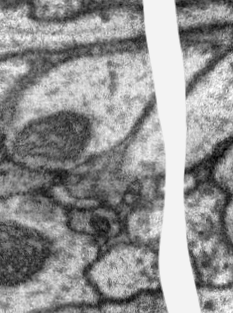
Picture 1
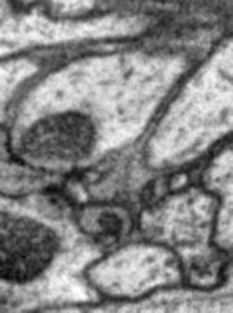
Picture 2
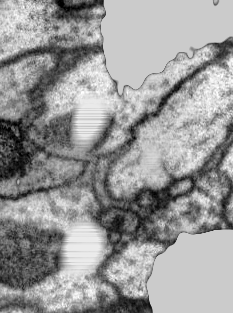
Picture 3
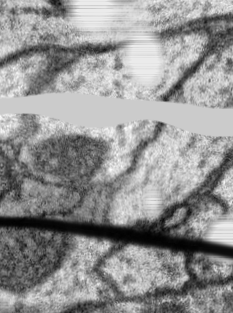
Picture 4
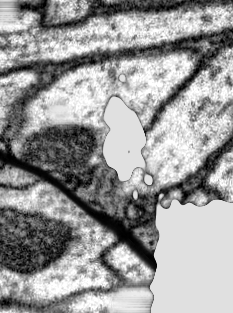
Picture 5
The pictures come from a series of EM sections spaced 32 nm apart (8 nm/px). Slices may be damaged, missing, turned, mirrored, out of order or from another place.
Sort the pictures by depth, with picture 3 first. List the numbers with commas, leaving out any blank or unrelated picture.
3, 4, 5, 1, 2

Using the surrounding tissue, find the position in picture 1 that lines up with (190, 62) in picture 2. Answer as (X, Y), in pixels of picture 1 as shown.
(206, 59)

